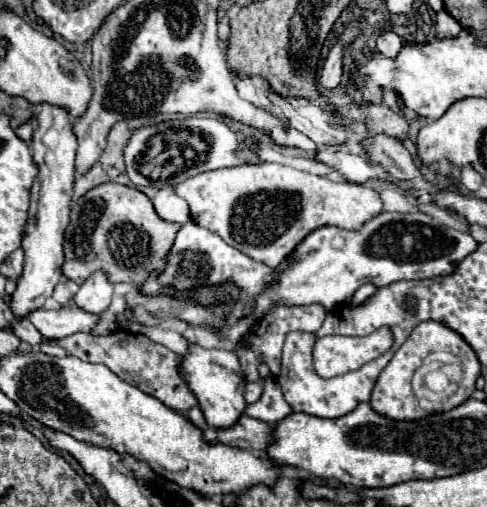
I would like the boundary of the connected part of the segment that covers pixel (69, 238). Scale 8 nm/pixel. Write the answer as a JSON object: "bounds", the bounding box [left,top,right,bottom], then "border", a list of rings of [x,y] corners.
{"bounds":[64,183,182,283],"border":[[[104,183],[92,191],[88,191],[80,201],[72,203],[70,225],[66,227],[66,239],[64,239],[66,263],[70,267],[74,267],[72,273],[78,273],[76,277],[80,281],[84,281],[96,269],[106,269],[114,283],[118,283],[118,281],[144,283],[146,279],[162,273],[180,229],[182,229],[180,223],[168,223],[168,221],[160,219],[158,213],[154,211],[152,201],[136,187],[124,187],[118,183]]]}

